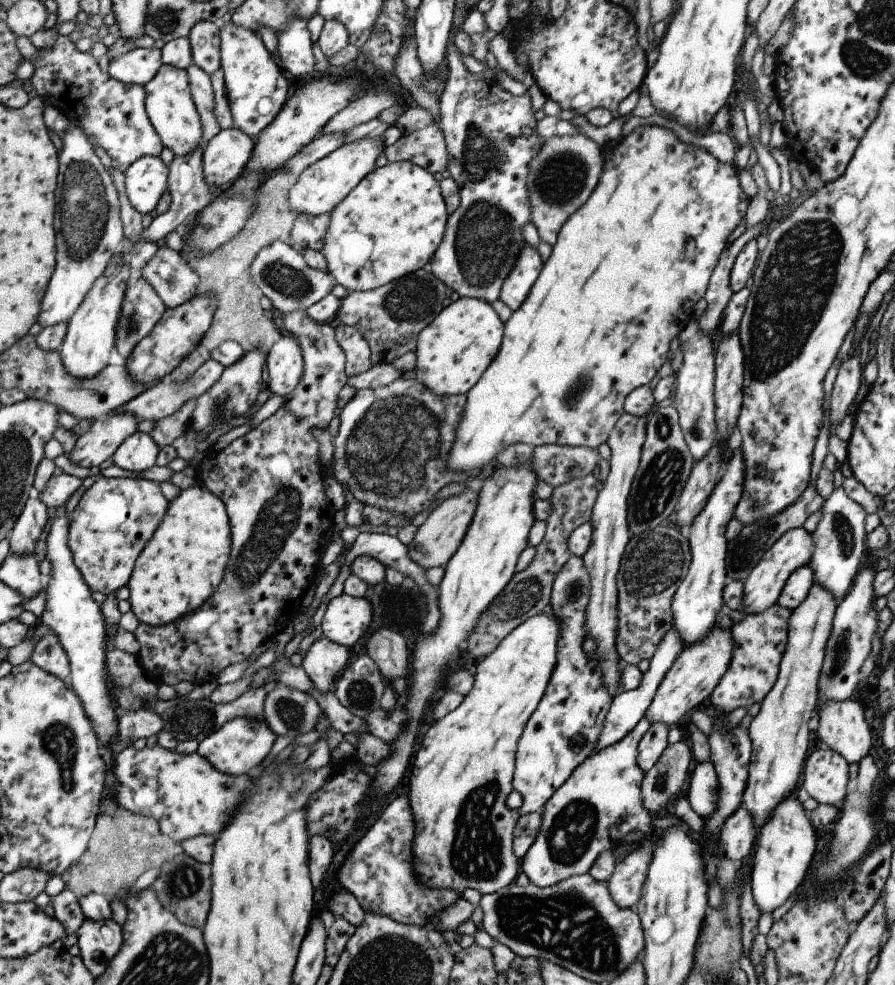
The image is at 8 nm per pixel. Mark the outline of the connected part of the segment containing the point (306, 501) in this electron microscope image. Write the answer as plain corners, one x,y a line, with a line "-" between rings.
304,310
284,313
283,319
284,328
296,336
304,352
304,374
299,386
270,418
232,440
224,450
210,449
196,467
199,484
224,502
229,519
230,560
222,582
204,604
184,617
162,626
141,623
133,633
139,643
136,654
142,670
158,686
174,687
182,681
193,685
209,683
226,667
244,661
258,646
276,637
282,626
302,610
302,602
320,565
320,554
339,524
340,514
325,494
325,469
318,455
320,440
316,439
316,432
326,430
335,418
338,394
347,384
346,358
336,341
335,330
329,325
314,322

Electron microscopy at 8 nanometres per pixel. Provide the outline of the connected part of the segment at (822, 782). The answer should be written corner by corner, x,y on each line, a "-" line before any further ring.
818,748
805,759
800,786
803,786
809,796
818,801
820,805
840,805
848,795
849,779
848,762
830,748
826,748
826,750

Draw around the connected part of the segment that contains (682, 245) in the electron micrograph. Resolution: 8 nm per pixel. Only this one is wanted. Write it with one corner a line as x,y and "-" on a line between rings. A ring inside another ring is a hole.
638,126
631,134
621,138
620,142
613,144
614,150
610,158
603,162
604,167
599,182
588,201
580,210
572,214
562,226
556,242
552,248
552,255
536,280
534,286
524,300
524,304
513,312
508,322
504,324
502,345
492,364
484,370
480,381
467,393
468,404
458,426
456,442
450,450
450,466
452,474
458,470
476,470
480,473
482,466
490,464
498,452
512,444
532,444
534,447
550,444
572,447
598,447
608,442
610,432
614,430
616,422
625,414
624,402
636,389
649,385
658,370
667,362
670,352
670,342
679,338
680,332
693,319
693,308
697,301
705,298
712,272
719,265
720,256
727,248
728,237
746,217
750,198
744,194
739,182
740,170
733,164
718,162
710,152
702,146
685,144
674,132
662,126

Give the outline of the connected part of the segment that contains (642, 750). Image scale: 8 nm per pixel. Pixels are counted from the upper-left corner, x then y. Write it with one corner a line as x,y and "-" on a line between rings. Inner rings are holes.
651,724
651,728
644,734
638,744
638,767
644,773
652,769
658,758
668,746
667,735
671,727
664,724

